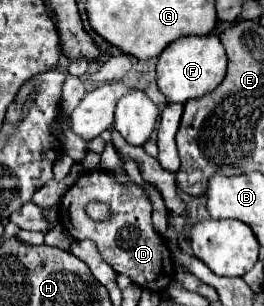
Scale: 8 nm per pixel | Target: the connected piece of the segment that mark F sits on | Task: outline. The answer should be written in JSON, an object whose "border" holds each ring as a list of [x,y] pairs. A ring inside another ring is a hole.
{"border":[[[202,35],[202,37],[182,37],[170,43],[156,65],[156,81],[160,91],[172,103],[186,103],[188,99],[196,99],[214,91],[226,75],[226,53],[218,39],[218,35]]]}

